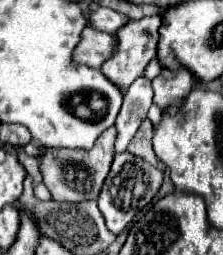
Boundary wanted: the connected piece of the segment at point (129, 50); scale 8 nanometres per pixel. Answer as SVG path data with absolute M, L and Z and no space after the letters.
M145 16L141 20L131 20L117 32L117 52L101 66L101 72L123 92L157 56L159 26L161 16Z

